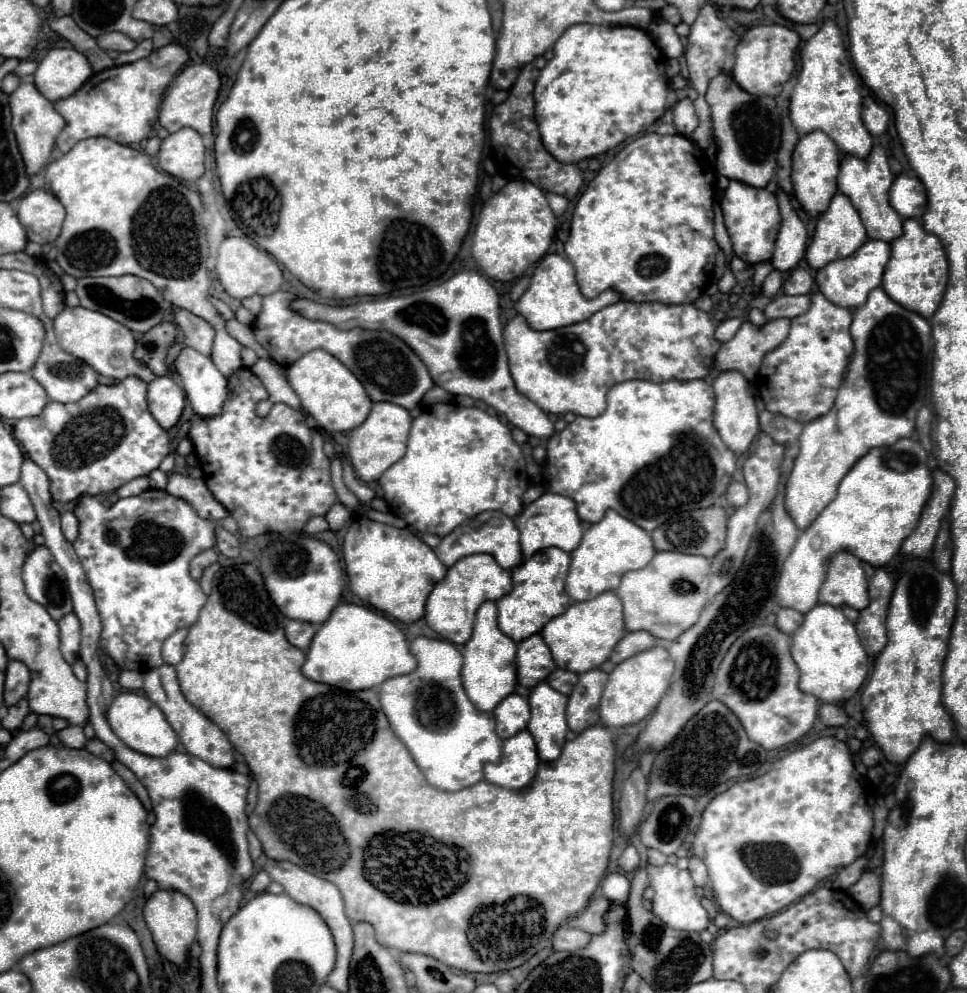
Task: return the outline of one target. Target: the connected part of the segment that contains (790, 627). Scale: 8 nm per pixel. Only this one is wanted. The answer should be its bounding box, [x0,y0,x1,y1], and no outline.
[776,607,804,635]

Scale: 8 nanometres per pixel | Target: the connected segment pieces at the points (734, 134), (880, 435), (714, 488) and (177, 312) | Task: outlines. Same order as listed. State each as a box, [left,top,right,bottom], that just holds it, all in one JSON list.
[[706,73,782,187],[784,287,932,529],[542,379,736,531],[174,307,216,355]]

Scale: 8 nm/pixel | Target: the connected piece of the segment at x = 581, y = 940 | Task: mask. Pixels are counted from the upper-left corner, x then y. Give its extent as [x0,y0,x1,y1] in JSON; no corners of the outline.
[552,925,592,951]

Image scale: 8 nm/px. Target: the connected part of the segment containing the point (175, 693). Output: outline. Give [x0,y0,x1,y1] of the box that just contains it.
[144,665,236,769]

